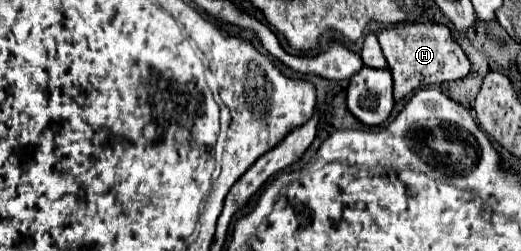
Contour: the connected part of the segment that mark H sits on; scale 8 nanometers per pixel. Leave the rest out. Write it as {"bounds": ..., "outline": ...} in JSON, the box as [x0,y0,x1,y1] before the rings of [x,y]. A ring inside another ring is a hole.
{"bounds":[378,23,470,101],"outline":[[[404,23],[378,33],[382,53],[394,79],[394,99],[402,101],[408,93],[426,85],[462,79],[470,73],[470,61],[442,23]]]}

